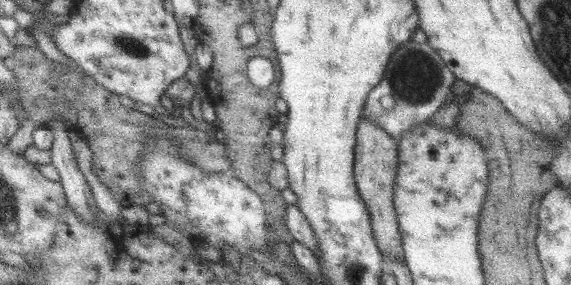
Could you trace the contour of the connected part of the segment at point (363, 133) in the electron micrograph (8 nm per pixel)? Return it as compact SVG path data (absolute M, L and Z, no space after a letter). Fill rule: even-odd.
M361 113L355 141L355 185L359 191L359 197L366 203L368 214L371 217L376 249L380 251L382 258L402 261L402 244L393 203L393 190L398 165L396 140L390 138L390 135L386 134L377 124L363 118L363 113Z

